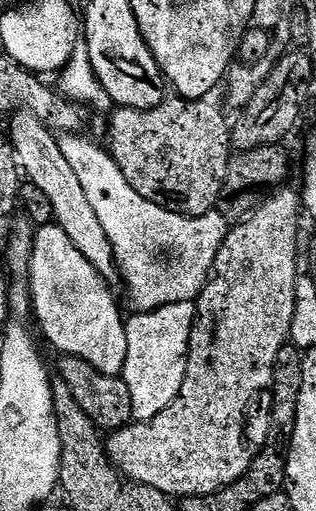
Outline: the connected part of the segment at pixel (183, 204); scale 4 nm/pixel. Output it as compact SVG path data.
M169 96L150 110L122 106L112 111L107 149L143 200L188 218L217 210L231 157L231 122L211 103Z

